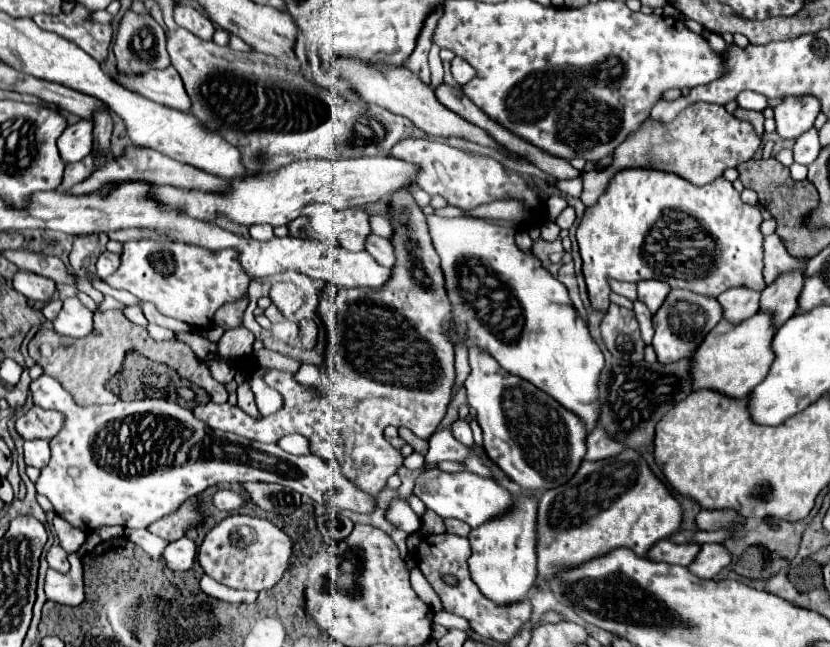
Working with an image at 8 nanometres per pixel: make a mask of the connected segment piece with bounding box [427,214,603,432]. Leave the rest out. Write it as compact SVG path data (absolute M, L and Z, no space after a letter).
M427 216L429 234L445 272L447 296L453 304L453 324L467 322L467 346L477 344L499 362L507 372L529 380L563 408L577 414L585 430L591 432L599 422L599 372L603 370L603 354L593 342L587 326L571 306L567 288L555 280L531 252L521 252L515 244L515 226L493 224L481 218L439 218Z

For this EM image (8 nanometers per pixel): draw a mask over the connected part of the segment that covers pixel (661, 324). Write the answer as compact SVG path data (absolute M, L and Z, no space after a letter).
M671 290L663 306L653 314L655 336L651 346L657 354L657 362L673 364L683 358L689 358L691 352L695 352L695 348L699 348L699 344L703 342L703 336L707 336L707 332L715 328L721 316L723 316L723 308L715 298L699 296L687 290Z

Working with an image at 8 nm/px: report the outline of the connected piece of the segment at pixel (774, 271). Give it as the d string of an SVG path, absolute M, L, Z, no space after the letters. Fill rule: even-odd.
M765 236L763 238L763 278L765 284L771 284L781 272L793 270L803 266L801 260L791 258L779 236Z

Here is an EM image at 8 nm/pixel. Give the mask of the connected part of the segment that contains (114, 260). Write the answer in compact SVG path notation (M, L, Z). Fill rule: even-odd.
M103 252L97 260L97 276L101 280L105 280L107 276L111 276L121 264L121 258L117 254L111 254L111 252Z

